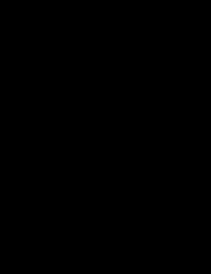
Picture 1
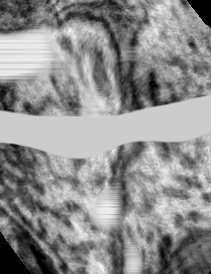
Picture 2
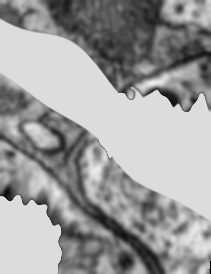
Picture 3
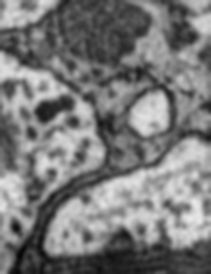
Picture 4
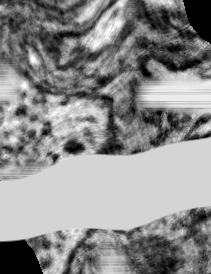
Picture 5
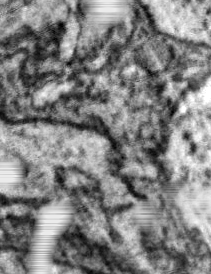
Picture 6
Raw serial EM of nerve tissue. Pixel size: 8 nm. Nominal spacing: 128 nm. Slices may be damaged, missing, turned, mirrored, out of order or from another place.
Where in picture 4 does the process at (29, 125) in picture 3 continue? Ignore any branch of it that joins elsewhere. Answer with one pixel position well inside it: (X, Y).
(147, 117)

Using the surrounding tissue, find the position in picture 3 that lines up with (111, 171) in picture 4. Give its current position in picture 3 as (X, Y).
(92, 208)

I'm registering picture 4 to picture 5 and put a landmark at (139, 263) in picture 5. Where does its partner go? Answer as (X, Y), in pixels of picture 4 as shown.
(78, 39)

